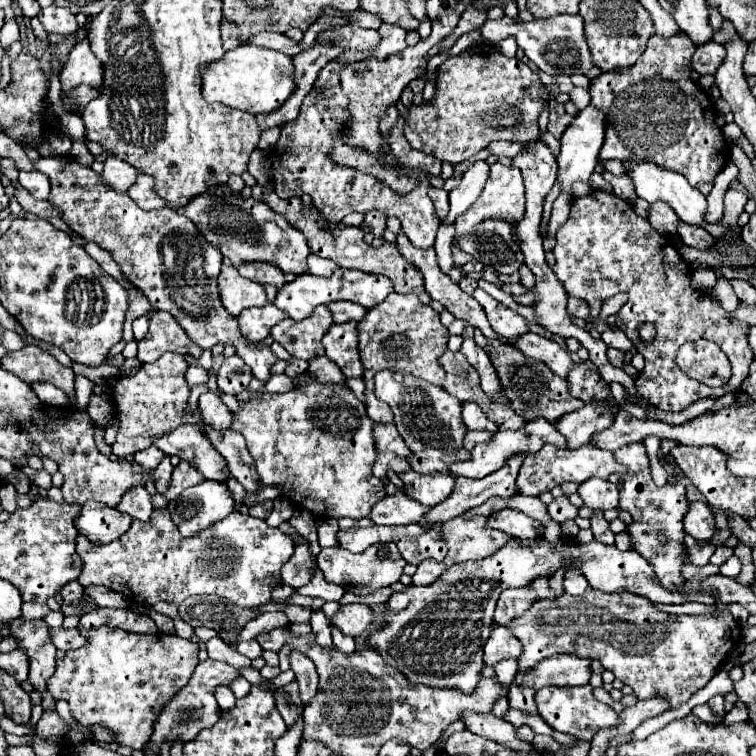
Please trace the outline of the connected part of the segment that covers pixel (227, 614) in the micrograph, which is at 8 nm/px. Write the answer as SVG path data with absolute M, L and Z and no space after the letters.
M215 595L189 597L179 605L179 617L183 621L191 627L215 629L227 645L237 645L243 627L259 613L259 609L235 607L227 599Z

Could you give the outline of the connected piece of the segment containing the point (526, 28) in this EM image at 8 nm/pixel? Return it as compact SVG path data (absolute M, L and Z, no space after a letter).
M507 15L503 19L491 21L487 19L481 27L481 37L485 43L497 45L499 41L507 37L515 37L517 45L525 51L529 61L533 61L541 71L549 75L575 75L585 73L593 67L589 47L583 37L583 19L579 15L559 15L549 19L533 19L533 21L521 21L521 19L509 19Z

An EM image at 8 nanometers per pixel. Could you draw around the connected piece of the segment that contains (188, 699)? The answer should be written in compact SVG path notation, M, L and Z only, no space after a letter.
M201 661L199 667L195 669L193 677L189 679L189 683L167 703L167 707L161 711L157 723L155 723L155 731L151 735L151 741L149 745L157 745L161 747L163 741L171 741L175 743L177 739L183 739L183 741L191 741L199 735L199 731L207 729L207 727L213 727L215 721L219 721L219 705L213 705L215 703L215 697L213 697L213 689L217 685L229 685L235 677L239 677L239 671L235 667L229 667L227 663L217 663L217 661Z

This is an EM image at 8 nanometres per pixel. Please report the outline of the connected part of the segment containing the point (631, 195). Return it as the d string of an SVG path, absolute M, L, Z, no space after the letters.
M603 171L603 177L613 185L615 195L619 195L621 199L625 199L625 201L631 203L631 205L635 203L635 199L637 199L635 187L633 187L633 183L631 183L631 179L629 179L627 175L613 175L613 173Z

